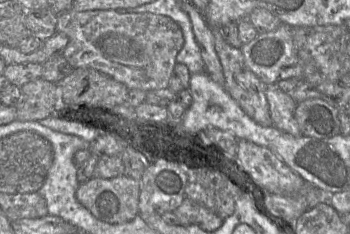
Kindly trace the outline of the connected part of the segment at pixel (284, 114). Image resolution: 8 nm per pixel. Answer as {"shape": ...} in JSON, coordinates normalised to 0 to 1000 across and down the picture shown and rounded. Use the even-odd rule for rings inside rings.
{"shape":[[[789,359],[760,363],[757,402],[780,534],[837,581],[863,577],[843,504],[849,436],[829,402],[809,393]]]}

